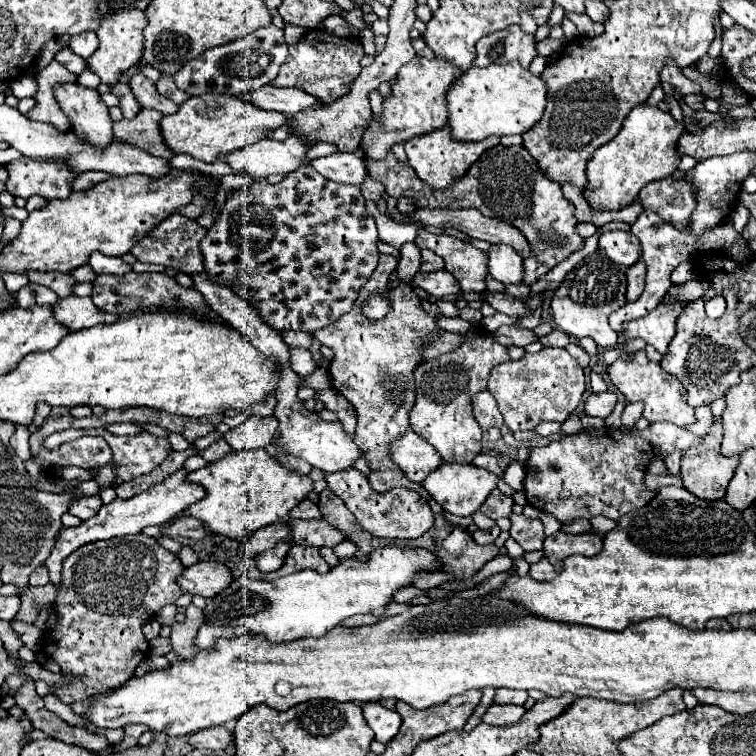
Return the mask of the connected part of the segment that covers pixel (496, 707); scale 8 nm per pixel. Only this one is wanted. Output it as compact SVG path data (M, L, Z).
M491 704L487 708L487 712L483 714L481 722L485 724L493 724L493 726L505 726L505 724L513 724L517 720L521 720L521 716L525 714L523 706L501 706L501 704Z

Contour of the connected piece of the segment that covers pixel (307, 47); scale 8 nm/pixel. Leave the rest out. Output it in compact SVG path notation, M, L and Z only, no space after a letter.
M309 30L297 44L289 46L289 56L271 84L299 88L317 96L323 104L331 104L331 100L337 100L349 92L351 82L361 72L361 58L363 46L357 38L337 38L325 30Z

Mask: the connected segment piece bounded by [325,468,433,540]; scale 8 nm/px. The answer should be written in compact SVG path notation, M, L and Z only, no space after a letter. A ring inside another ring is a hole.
M345 468L341 472L325 474L325 482L347 504L347 508L355 514L359 524L375 536L411 540L411 538L421 536L423 532L427 532L427 528L433 526L431 508L427 500L415 490L394 488L390 492L378 494L369 486L367 476L357 472L355 468Z

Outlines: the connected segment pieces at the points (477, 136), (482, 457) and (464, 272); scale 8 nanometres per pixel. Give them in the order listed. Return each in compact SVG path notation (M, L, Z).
M519 64L469 68L459 76L445 94L447 104L447 126L451 128L451 138L461 142L477 142L489 136L523 134L537 120L541 120L547 96L545 82L523 70Z
M483 452L477 454L477 456L471 460L471 464L477 466L477 468L485 468L485 470L497 474L497 476L503 472L501 466L499 466L499 460L497 460L495 456L491 456L491 454L483 454Z
M419 230L415 244L419 248L433 250L437 256L445 260L445 270L449 270L463 292L483 292L485 276L487 276L487 254L477 250L465 240L447 234L429 234Z

